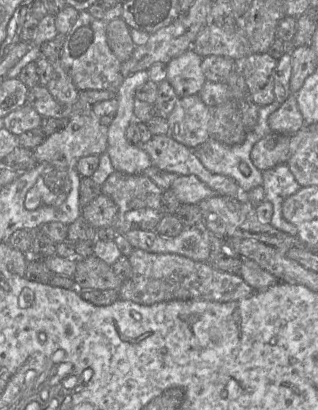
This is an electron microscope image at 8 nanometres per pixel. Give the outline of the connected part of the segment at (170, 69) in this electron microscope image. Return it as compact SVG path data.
M190 48L167 63L166 79L179 98L197 95L206 82L206 78L201 69L201 62L202 57Z

